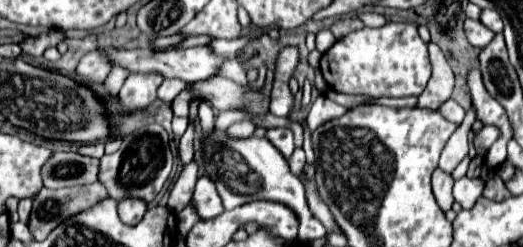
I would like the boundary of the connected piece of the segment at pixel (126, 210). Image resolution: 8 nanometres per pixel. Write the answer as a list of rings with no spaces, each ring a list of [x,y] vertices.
[[[133,199],[119,201],[119,217],[125,225],[137,225],[143,219],[145,211],[147,211],[147,203],[143,201],[133,201]]]

